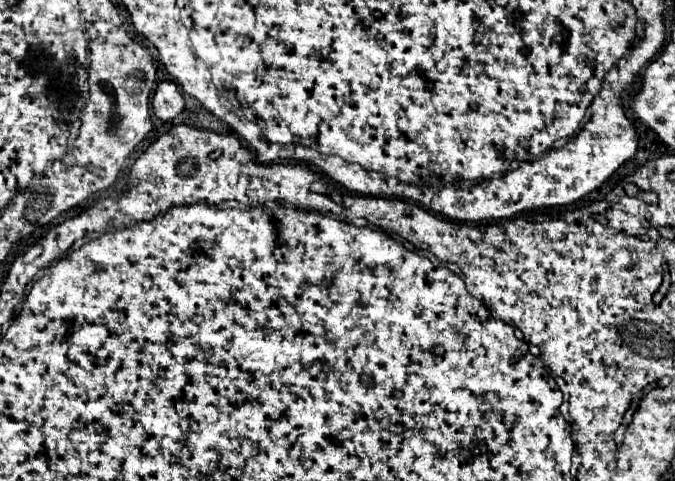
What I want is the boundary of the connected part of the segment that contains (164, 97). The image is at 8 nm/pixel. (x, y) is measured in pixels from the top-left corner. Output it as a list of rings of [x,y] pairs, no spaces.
[[[164,80],[158,84],[152,98],[152,110],[154,116],[158,116],[164,122],[176,118],[184,110],[184,98],[172,80]]]

